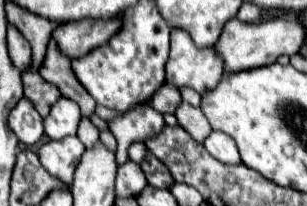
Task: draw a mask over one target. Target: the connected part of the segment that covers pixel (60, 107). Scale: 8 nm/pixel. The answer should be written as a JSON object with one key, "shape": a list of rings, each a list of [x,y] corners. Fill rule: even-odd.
{"shape":[[[59,98],[45,118],[45,134],[51,140],[61,140],[65,136],[77,134],[79,120],[81,110],[77,110],[77,104],[69,102],[69,98]]]}

